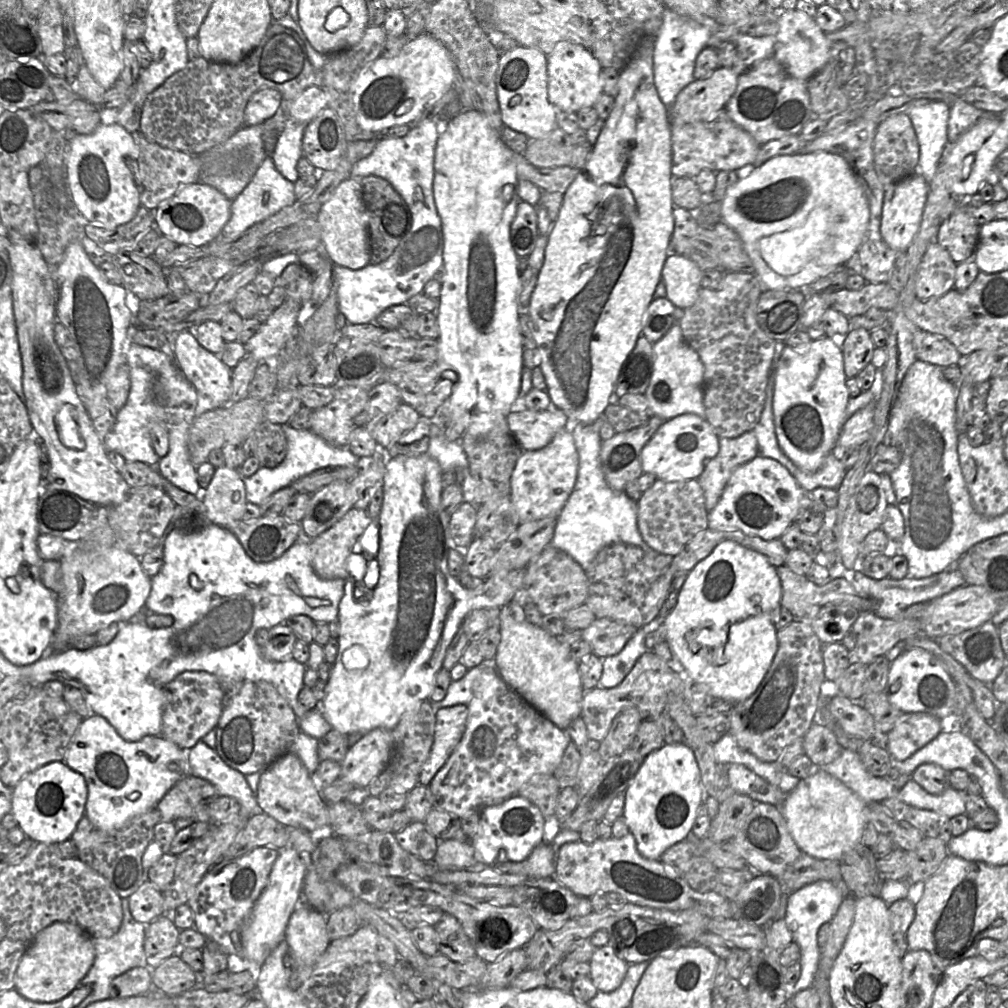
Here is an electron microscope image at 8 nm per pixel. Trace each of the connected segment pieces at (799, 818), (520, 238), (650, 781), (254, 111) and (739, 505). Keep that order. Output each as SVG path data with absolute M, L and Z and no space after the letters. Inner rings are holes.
M821 768L799 780L780 807L787 828L799 849L819 860L839 861L861 843L868 824L868 804L844 783Z
M521 200L510 227L510 239L518 256L529 256L539 237L536 207Z
M684 742L664 743L647 755L625 792L622 817L635 838L638 852L647 859L660 860L662 854L672 845L688 839L698 807L702 803L700 770L693 750Z
M263 88L249 99L245 113L244 126L255 126L264 123L275 115L283 103L283 96L274 88Z
M757 455L735 469L717 505L708 513L708 528L741 530L764 540L779 539L795 522L801 500L808 493L777 460Z

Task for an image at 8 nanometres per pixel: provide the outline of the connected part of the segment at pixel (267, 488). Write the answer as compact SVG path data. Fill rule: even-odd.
M289 424L282 425L282 429L287 439L287 453L284 460L277 467L260 467L252 476L243 478L246 500L249 503L260 506L275 492L316 470L357 466L359 462L359 458L347 446L331 445L310 430L296 430Z

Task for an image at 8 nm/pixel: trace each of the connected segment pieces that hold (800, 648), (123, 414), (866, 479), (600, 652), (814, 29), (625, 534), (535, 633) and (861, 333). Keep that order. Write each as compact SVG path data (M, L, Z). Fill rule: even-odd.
M794 620L777 631L778 648L771 666L757 690L730 710L730 733L737 744L765 762L778 762L784 750L797 738L802 738L811 724L818 707L824 675L824 646L810 622Z
M132 344L127 353L127 364L130 370L129 396L126 404L117 412L113 429L103 439L105 449L121 454L127 462L143 462L156 467L158 472L174 486L202 500L205 489L201 489L198 485L196 466L191 462L188 450L189 431L199 414L199 393L186 380L171 358L160 350ZM156 422L165 422L169 434L169 451L163 458L160 458L152 447L151 429Z
M868 471L857 484L851 495L844 520L840 526L838 551L846 572L854 572L860 561L860 546L865 537L872 531L880 529L888 506L881 475ZM868 485L877 488L879 499L870 513L864 513L858 506L860 491Z
M596 618L582 630L582 639L587 641L599 658L619 653L638 628L622 621Z
M794 9L780 11L779 30L775 35L773 57L792 77L808 81L821 71L833 57L833 53L826 33L819 28L814 18Z
M601 416L592 424L571 423L571 432L578 453L578 472L573 490L557 518L551 545L571 556L586 572L597 553L613 543L625 543L641 548L655 559L658 566L671 564L674 556L658 553L643 540L637 527L637 502L625 492L612 489L604 476L600 451L600 428L605 421Z
M517 594L501 607L499 616L500 642L493 666L502 680L528 704L548 718L561 730L581 716L585 693L578 670L578 663L565 645L540 626L526 620L524 598Z
M851 328L840 340L844 371L847 378L856 377L871 363L876 348L870 332L864 328Z

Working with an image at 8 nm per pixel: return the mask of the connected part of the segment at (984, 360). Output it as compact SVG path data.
M976 350L960 361L961 382L974 386L989 381L1000 357L988 350Z

